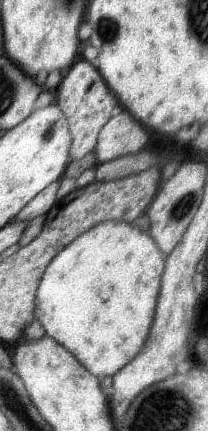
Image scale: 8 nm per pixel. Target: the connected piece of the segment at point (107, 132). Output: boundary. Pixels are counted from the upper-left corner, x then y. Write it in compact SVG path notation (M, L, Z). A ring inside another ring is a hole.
M124 109L102 126L93 152L97 164L101 164L116 159L120 155L140 152L140 149L146 145L146 141L148 141L148 135L144 131L144 125Z

